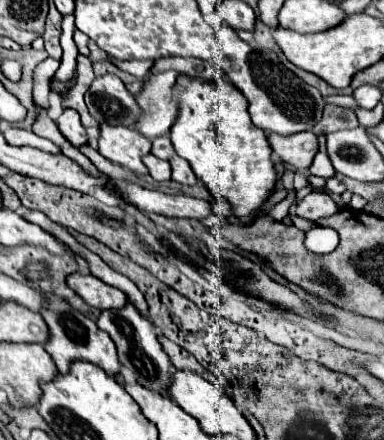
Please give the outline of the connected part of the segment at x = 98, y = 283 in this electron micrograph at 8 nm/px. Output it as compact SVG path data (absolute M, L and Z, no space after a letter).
M73 272L67 278L67 286L79 294L89 306L95 306L99 310L107 310L107 308L123 308L127 302L127 296L119 290L113 288L109 284L105 284L103 280L99 280L93 274L79 274Z

